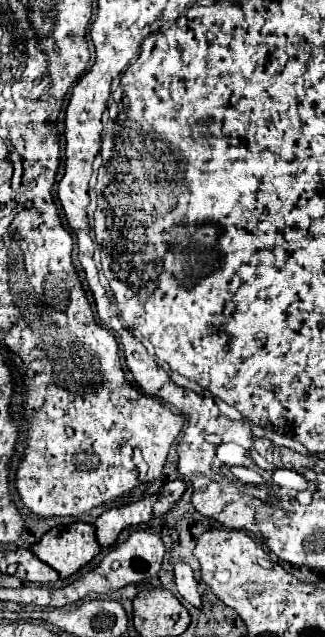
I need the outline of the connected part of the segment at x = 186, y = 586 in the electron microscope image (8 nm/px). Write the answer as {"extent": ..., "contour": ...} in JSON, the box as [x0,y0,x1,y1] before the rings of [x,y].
{"extent":[175,563,201,607],"contour":[[[185,563],[175,565],[175,585],[179,595],[189,601],[193,607],[201,607],[201,595],[197,591],[197,581],[193,579],[193,569]]]}

